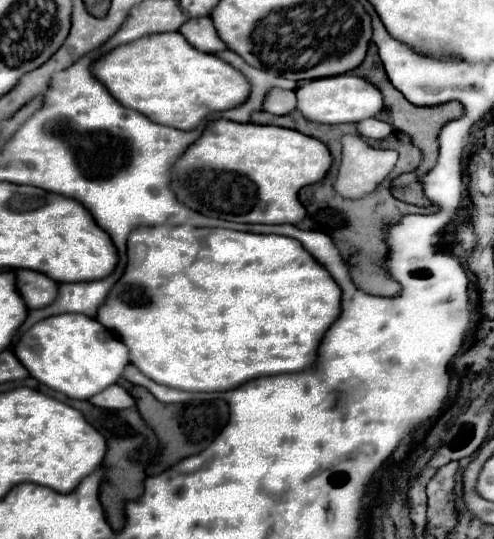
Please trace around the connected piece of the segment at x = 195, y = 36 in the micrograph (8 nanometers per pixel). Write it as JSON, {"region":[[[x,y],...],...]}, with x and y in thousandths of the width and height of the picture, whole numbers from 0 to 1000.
{"region":[[[401,32],[393,39],[381,39],[377,46],[368,46],[364,61],[385,76],[385,83],[393,83],[405,95],[441,98],[457,91],[457,80],[441,69],[425,32]]]}

